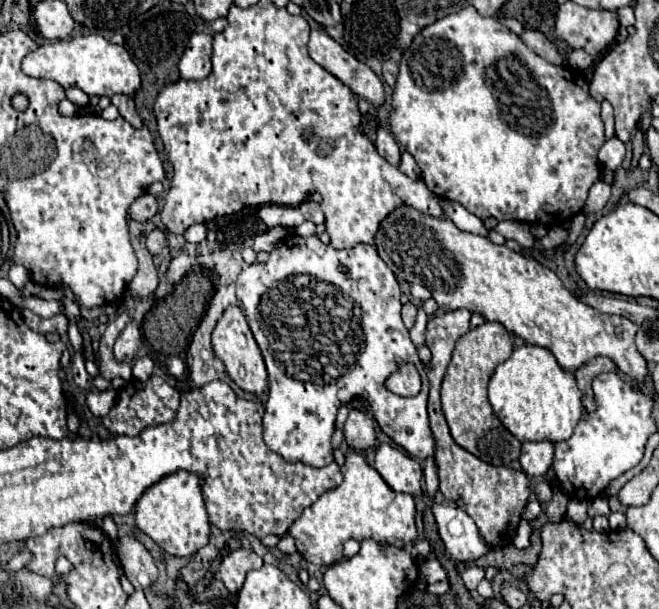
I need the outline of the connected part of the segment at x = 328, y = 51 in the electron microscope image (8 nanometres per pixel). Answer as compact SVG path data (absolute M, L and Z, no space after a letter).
M322 30L310 32L308 52L314 62L318 62L324 70L340 78L344 84L356 92L356 96L368 100L374 106L384 102L384 88L378 76L362 62L358 62L352 54L348 54L336 40L332 40Z

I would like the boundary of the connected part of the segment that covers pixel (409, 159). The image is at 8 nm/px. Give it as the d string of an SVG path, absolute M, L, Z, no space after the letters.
M402 150L402 162L400 162L398 168L410 178L420 178L420 168L418 168L414 156L410 152L406 152L406 150Z

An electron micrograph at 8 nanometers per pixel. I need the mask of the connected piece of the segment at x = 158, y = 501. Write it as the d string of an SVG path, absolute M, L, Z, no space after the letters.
M180 470L148 486L134 508L136 526L146 532L160 548L178 558L190 558L198 548L208 544L210 520L202 498L202 478L194 472Z

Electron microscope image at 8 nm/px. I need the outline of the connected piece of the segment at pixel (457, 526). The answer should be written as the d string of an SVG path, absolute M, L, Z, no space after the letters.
M432 504L432 512L438 524L438 534L444 542L450 560L470 562L484 556L490 550L490 546L480 536L476 524L458 506Z

